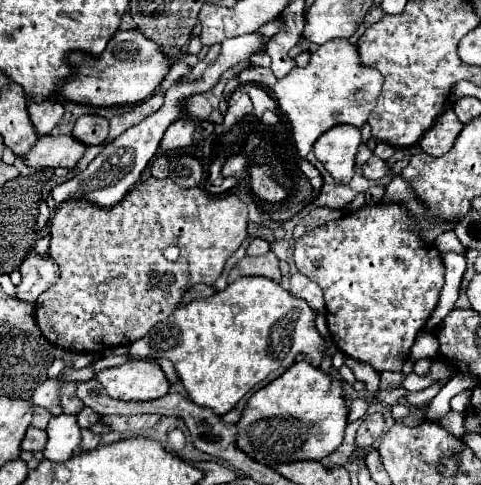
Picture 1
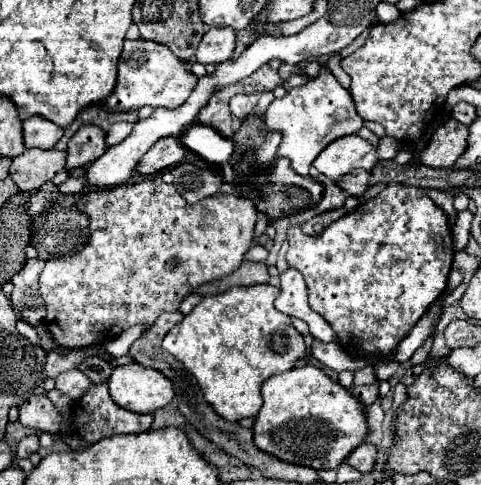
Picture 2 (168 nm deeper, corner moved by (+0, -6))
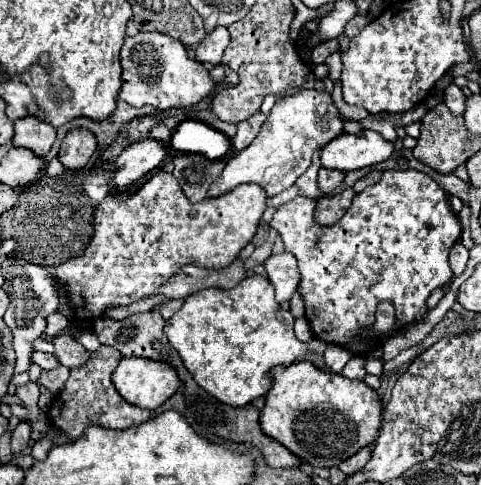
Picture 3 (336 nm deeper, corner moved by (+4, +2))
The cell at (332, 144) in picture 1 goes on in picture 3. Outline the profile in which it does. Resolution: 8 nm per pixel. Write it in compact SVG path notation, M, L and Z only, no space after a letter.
M363 130L361 134L343 134L339 140L331 140L321 150L321 166L351 172L357 168L373 166L387 160L393 152L393 144L387 142L379 132Z

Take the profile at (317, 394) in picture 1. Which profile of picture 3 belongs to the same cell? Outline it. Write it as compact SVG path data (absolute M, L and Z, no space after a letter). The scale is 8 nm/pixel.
M293 362L271 370L271 388L261 410L261 430L311 466L331 468L371 444L381 428L383 406L365 382L319 370L311 362Z

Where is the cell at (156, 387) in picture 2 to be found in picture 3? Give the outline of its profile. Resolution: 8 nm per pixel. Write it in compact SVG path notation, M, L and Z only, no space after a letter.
M121 358L113 372L117 392L133 406L155 410L179 388L177 372L149 358Z

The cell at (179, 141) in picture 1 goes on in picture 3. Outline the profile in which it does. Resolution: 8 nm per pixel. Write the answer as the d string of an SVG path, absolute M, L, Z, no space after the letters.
M145 138L127 146L115 162L115 188L125 190L147 172L159 168L167 154L169 148L165 142L159 142L155 138Z

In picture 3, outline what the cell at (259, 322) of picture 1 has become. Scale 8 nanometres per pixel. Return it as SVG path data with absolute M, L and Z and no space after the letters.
M255 274L231 290L205 288L187 296L179 312L167 320L163 332L205 392L211 392L223 404L241 408L269 390L269 370L273 366L295 362L307 352L323 356L327 348L335 346L319 338L299 342L293 334L293 322L291 312L275 302L269 280Z

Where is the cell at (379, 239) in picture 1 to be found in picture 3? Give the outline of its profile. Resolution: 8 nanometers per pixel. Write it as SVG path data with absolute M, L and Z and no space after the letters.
M385 170L383 176L381 176L381 180L379 180L377 184L367 186L363 192L359 192L359 194L353 198L353 204L349 206L349 210L345 212L345 216L343 216L339 222L335 222L333 226L319 226L319 224L315 224L315 222L311 220L313 210L315 210L315 200L305 198L305 196L297 196L297 198L293 198L291 202L287 202L287 204L283 204L283 206L279 206L279 208L275 210L273 220L271 220L271 226L281 234L283 244L285 244L285 250L291 252L291 254L297 258L297 262L299 262L299 272L301 272L299 294L301 294L301 298L303 298L303 302L305 302L305 318L307 318L307 322L311 324L315 336L321 338L321 340L327 340L327 342L341 344L341 346L349 348L351 352L363 356L363 352L367 352L367 348L371 348L371 340L369 340L369 338L367 338L367 340L361 340L361 338L355 336L355 332L357 332L359 328L367 328L367 326L371 326L371 324L375 322L375 310L377 310L379 302L387 300L387 302L393 304L393 308L395 308L395 318L397 318L397 324L399 324L399 326L411 324L411 322L419 320L419 318L427 312L425 300L429 298L429 294L431 294L435 288L441 288L441 286L451 278L451 268L449 268L447 258L449 258L449 248L451 248L451 246L459 240L459 236L461 236L459 220L457 220L455 212L451 210L443 188L441 188L433 178L429 178L427 174L417 172L417 170Z

